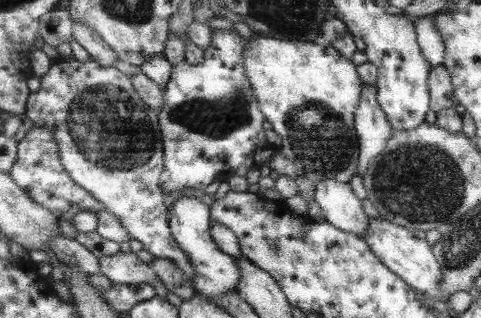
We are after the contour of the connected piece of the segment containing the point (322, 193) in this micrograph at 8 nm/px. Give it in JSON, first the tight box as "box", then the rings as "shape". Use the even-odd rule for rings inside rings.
{"box":[315,180,371,238],"shape":[[[324,180],[315,184],[316,202],[323,211],[325,220],[345,232],[364,238],[371,225],[371,218],[367,212],[363,212],[363,202],[355,196],[353,186],[336,180]]]}

